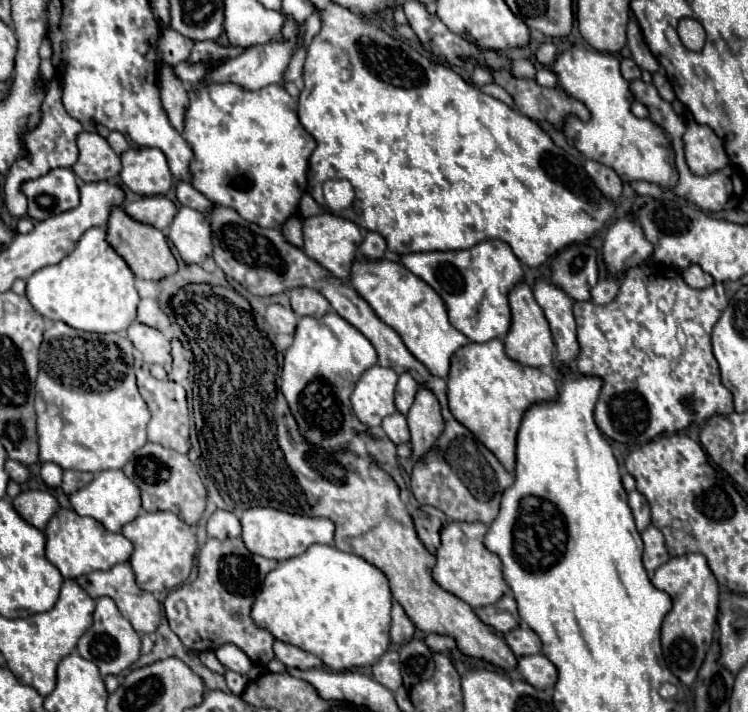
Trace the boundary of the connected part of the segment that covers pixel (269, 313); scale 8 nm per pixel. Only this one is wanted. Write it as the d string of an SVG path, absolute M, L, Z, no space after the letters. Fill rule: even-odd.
M270 304L266 308L266 316L264 318L266 318L266 322L270 326L274 326L282 334L292 334L294 328L296 328L296 322L298 322L296 314L290 308L284 308L280 304Z

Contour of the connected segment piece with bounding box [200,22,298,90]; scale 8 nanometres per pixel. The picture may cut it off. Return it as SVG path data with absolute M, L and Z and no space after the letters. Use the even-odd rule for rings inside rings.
M286 22L284 30L282 30L284 42L270 42L270 44L262 44L262 46L252 46L248 50L244 50L238 58L228 60L224 64L220 64L218 68L210 70L200 82L236 82L238 86L244 86L244 90L260 90L268 84L276 84L282 80L282 74L294 54L296 48L296 40L298 40L298 24L294 22Z

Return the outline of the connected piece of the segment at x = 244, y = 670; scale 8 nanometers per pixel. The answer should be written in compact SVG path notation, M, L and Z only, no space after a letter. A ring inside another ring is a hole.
M226 644L226 646L220 646L216 650L216 658L232 672L240 672L240 674L248 674L252 670L252 662L250 658L240 650L236 648L234 644Z

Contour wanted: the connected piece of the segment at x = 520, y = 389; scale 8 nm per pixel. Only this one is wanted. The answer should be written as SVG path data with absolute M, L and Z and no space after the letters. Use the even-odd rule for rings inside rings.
M490 340L484 344L466 344L460 350L462 364L452 364L448 374L448 406L452 416L464 424L472 434L500 460L500 464L514 474L514 460L516 460L516 430L520 428L520 418L524 418L524 410L532 406L532 402L548 402L548 398L556 398L558 382L548 376L546 372L530 366L522 366L510 360L504 352L504 344L500 340Z

